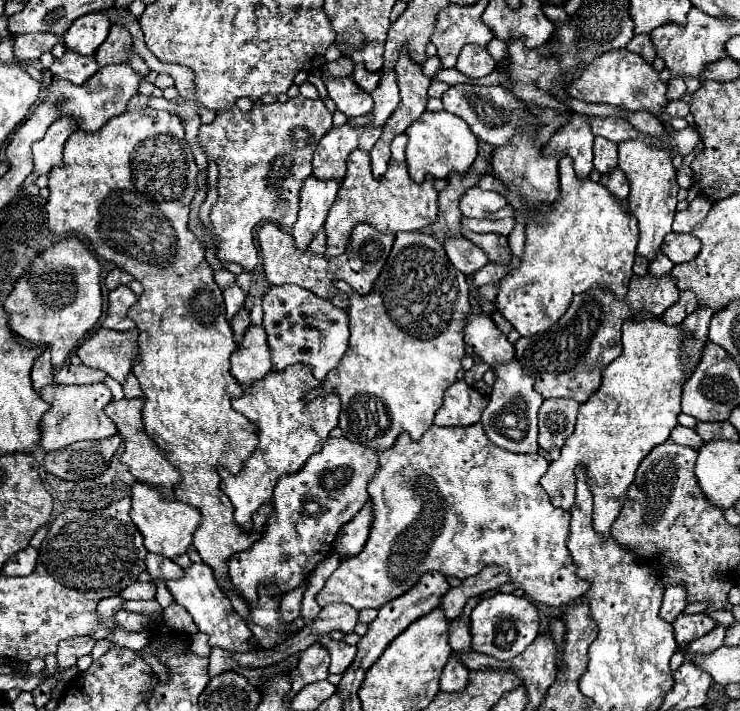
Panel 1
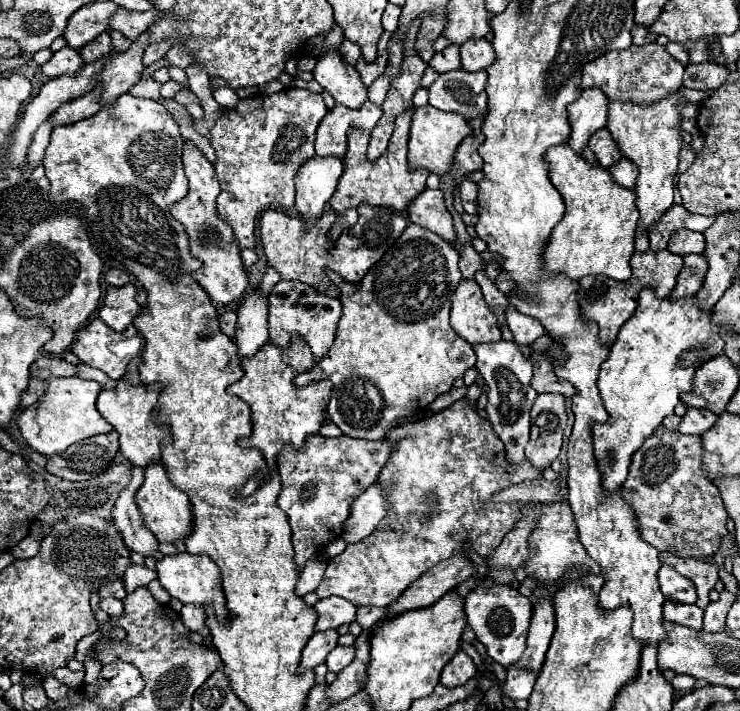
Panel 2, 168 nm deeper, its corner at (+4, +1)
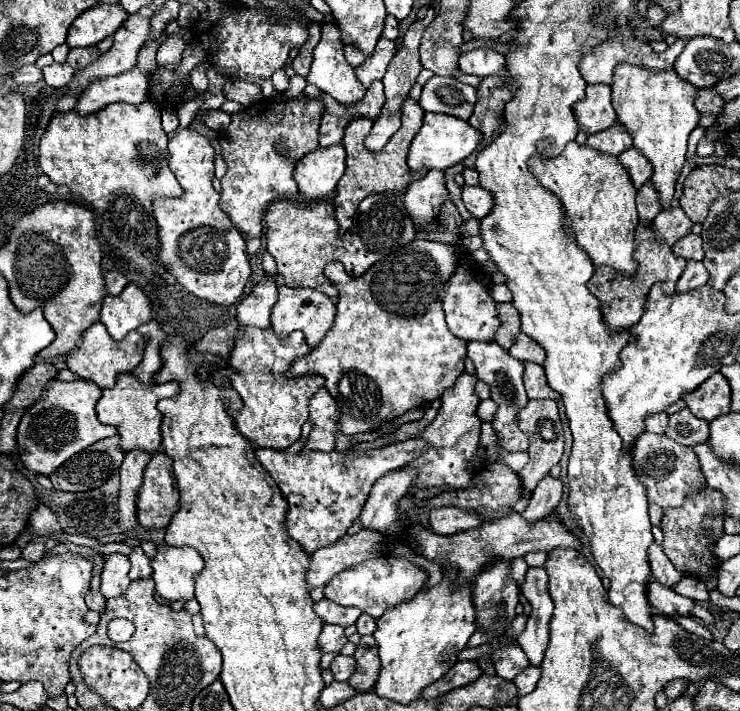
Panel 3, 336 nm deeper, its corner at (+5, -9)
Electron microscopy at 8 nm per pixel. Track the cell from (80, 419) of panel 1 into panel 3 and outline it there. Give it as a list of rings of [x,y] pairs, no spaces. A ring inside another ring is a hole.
[[[51,380],[43,396],[31,408],[25,410],[17,428],[17,444],[23,466],[35,474],[49,476],[73,454],[85,450],[87,446],[103,438],[117,434],[117,428],[109,428],[97,420],[95,404],[99,398],[101,388],[97,388],[97,384],[89,380]]]

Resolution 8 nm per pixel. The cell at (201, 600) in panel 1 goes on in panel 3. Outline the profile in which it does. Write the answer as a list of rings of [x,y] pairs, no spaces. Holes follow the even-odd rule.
[[[159,546],[151,566],[151,578],[155,580],[155,588],[161,598],[171,602],[193,598],[193,576],[203,570],[203,558],[197,550],[189,546]]]

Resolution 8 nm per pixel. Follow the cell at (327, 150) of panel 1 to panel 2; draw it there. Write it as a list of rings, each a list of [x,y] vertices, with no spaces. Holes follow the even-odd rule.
[[[366,102],[360,110],[350,110],[342,104],[336,104],[316,130],[316,156],[334,156],[344,158],[346,140],[352,128],[362,128],[372,132],[376,122],[380,120],[382,110],[372,102]]]

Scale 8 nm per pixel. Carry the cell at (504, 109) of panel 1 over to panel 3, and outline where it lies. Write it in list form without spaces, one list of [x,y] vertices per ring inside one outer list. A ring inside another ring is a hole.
[[[433,76],[423,86],[419,104],[425,112],[441,112],[461,120],[469,120],[477,102],[477,88],[459,82],[457,78]]]

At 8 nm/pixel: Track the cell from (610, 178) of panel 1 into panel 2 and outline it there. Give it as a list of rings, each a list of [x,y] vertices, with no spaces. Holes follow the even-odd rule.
[[[620,158],[614,166],[608,168],[608,172],[610,172],[610,176],[614,178],[614,182],[618,182],[620,186],[624,186],[624,188],[634,188],[638,170],[636,170],[636,166],[634,166],[628,158]]]

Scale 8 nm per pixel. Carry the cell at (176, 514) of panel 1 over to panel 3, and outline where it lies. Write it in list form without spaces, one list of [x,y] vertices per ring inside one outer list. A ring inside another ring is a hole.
[[[157,452],[143,472],[143,484],[137,492],[137,520],[145,528],[167,528],[177,512],[179,492],[171,476],[173,460]]]

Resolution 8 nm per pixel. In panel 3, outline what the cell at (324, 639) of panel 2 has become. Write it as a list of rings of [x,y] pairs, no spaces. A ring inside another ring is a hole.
[[[325,624],[319,636],[319,648],[321,652],[341,652],[341,648],[347,642],[347,636],[343,634],[345,628],[335,624]]]

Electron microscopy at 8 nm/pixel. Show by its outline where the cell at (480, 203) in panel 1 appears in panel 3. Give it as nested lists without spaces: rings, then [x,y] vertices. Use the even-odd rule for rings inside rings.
[[[463,186],[463,204],[477,218],[485,218],[493,208],[493,194],[481,186]]]

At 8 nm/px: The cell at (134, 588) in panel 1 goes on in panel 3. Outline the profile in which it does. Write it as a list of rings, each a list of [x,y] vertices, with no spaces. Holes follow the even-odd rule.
[[[135,546],[133,552],[129,554],[129,560],[131,560],[131,572],[129,572],[129,578],[131,580],[137,580],[137,578],[149,578],[151,576],[151,562],[149,558],[145,556],[145,552],[141,550],[141,546]]]

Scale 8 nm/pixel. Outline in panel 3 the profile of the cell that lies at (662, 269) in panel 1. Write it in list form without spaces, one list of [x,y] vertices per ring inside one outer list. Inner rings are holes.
[[[671,206],[657,214],[651,228],[653,228],[657,240],[673,246],[679,238],[683,238],[691,232],[691,226],[693,226],[693,222],[687,218],[687,214],[679,206],[677,208]]]

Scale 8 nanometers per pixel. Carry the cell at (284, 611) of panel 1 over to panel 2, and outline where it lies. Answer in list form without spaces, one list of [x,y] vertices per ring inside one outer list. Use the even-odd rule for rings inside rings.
[[[310,558],[310,562],[306,562],[304,570],[300,572],[300,580],[296,584],[296,594],[304,596],[308,592],[314,592],[324,576],[324,570],[326,570],[324,558]]]

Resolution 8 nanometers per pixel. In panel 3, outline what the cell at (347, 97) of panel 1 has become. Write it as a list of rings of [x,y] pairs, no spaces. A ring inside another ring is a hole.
[[[323,22],[321,26],[321,40],[313,52],[307,82],[315,84],[341,104],[353,104],[365,96],[365,86],[357,80],[353,68],[343,56],[339,28],[333,22]]]

